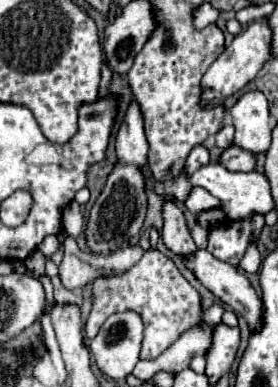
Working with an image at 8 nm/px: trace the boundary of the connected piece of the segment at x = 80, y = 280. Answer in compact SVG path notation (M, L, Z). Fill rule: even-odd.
M69 235L63 241L63 261L59 265L59 277L63 287L83 289L97 277L121 275L129 271L143 257L143 253L145 251L137 245L137 247L123 247L117 253L109 255L89 255L87 251L81 251L75 239Z

